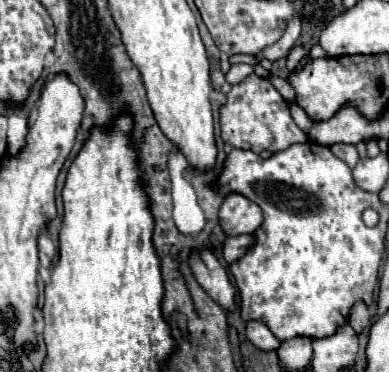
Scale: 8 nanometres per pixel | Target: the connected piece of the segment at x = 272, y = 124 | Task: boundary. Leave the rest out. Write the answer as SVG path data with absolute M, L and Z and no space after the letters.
M249 74L243 82L235 84L227 94L227 104L221 106L221 138L233 148L251 150L255 154L261 154L263 150L279 152L291 144L309 140L309 136L295 126L289 114L289 104L283 96L267 78L259 78L255 74Z

